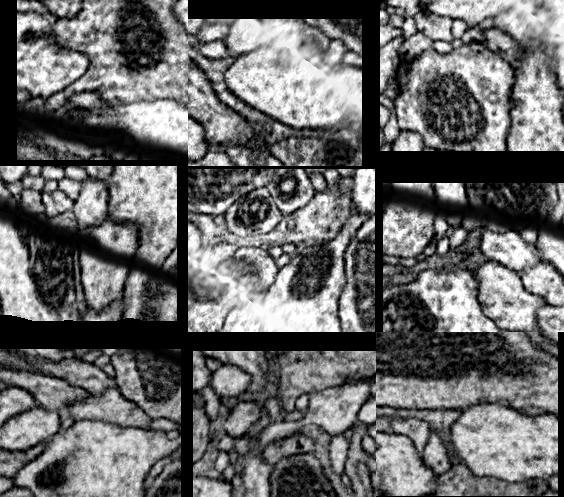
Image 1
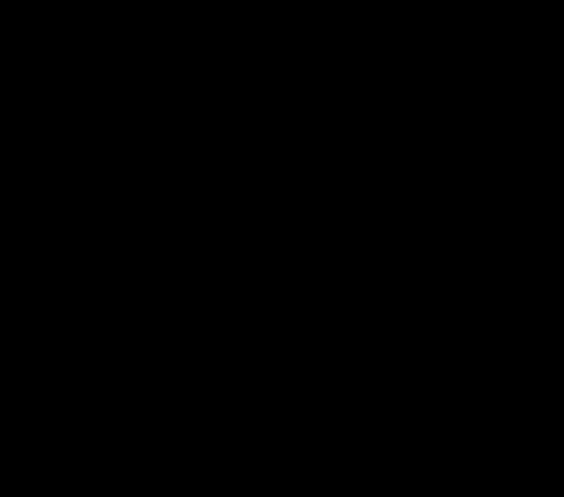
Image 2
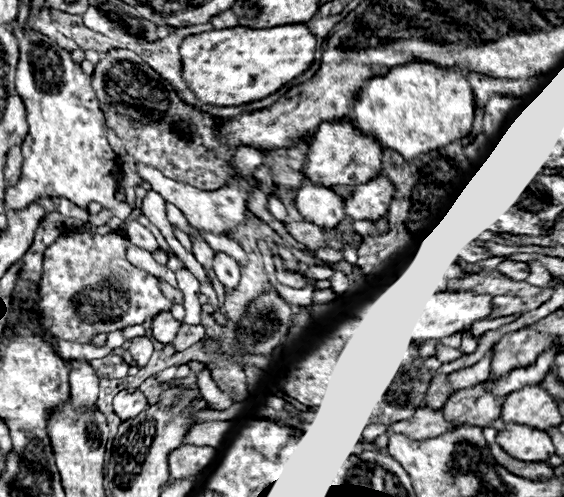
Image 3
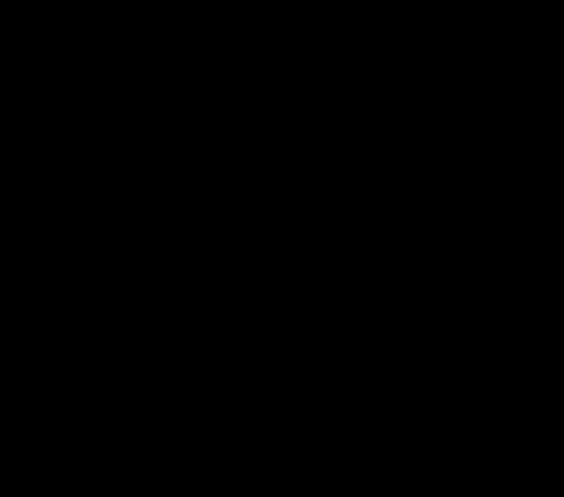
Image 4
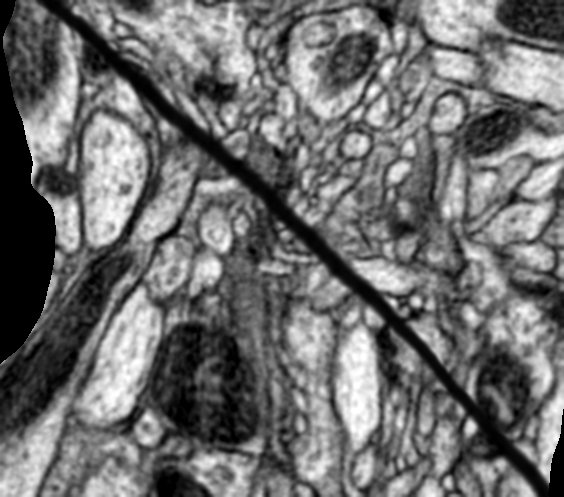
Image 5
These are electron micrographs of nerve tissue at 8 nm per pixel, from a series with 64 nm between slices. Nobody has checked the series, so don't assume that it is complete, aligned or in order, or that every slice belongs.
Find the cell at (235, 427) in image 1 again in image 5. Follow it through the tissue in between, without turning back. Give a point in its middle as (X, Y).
(241, 221)

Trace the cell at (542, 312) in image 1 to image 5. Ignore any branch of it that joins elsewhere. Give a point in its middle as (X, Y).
(543, 181)

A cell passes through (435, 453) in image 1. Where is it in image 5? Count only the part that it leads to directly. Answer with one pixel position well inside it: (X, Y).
(148, 432)

